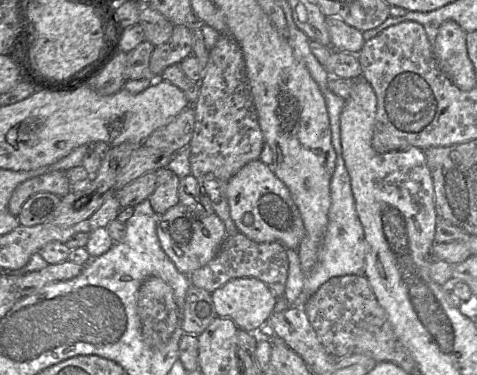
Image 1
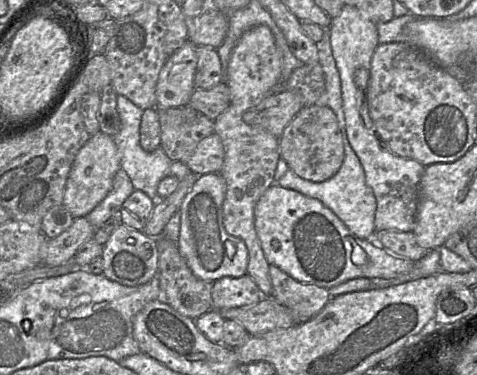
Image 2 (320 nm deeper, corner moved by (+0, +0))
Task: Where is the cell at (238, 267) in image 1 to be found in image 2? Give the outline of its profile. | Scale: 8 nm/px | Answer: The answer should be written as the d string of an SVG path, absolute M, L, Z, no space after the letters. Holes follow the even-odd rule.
M275 265L269 266L271 298L290 311L294 325L315 316L331 298L328 289L300 282Z

